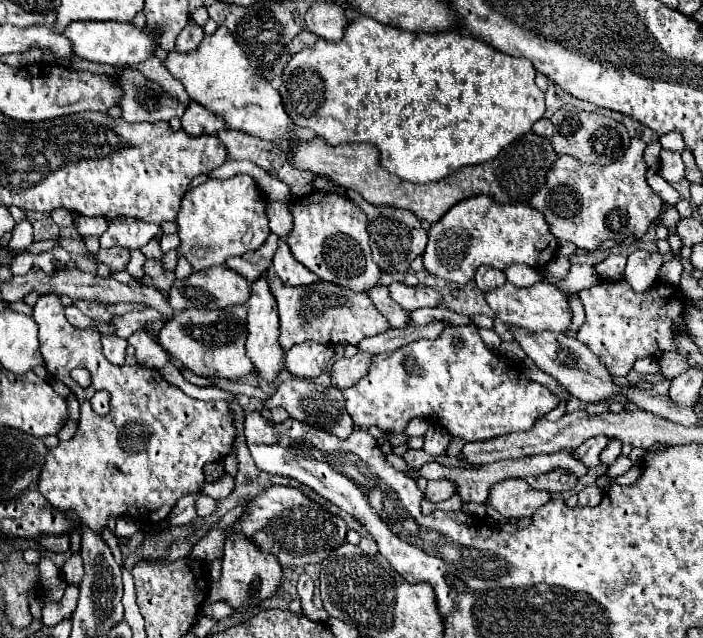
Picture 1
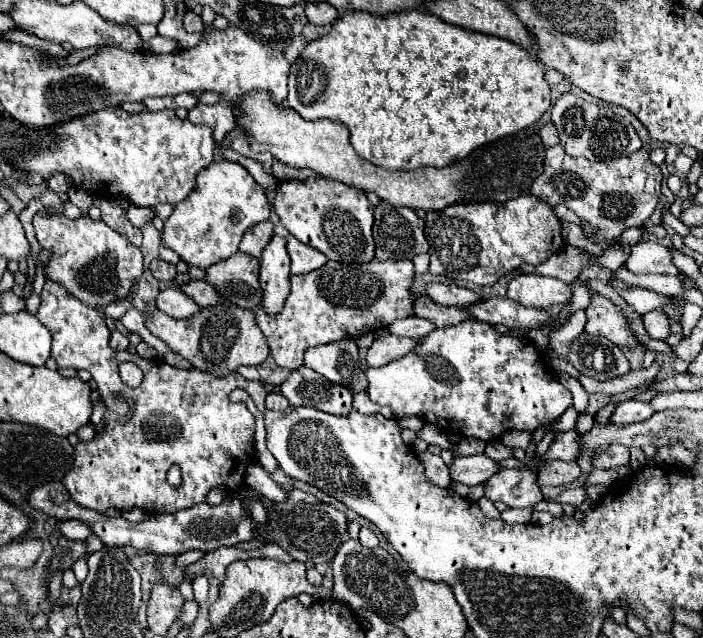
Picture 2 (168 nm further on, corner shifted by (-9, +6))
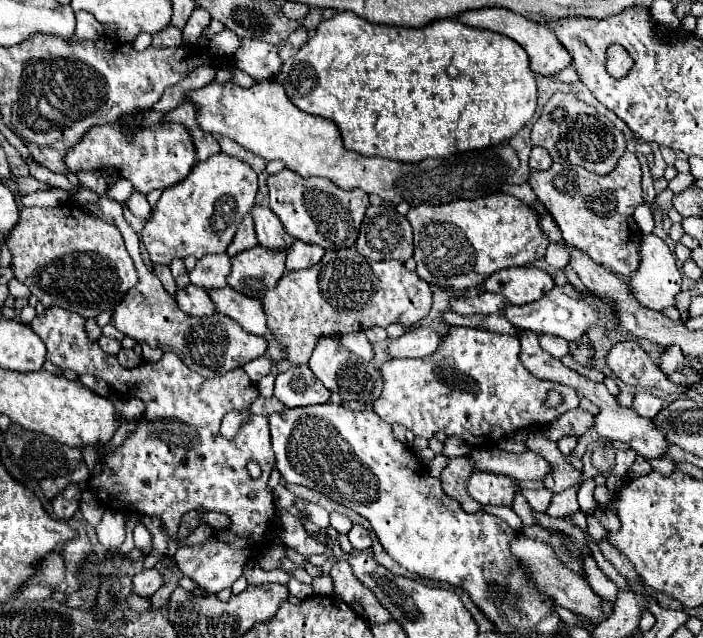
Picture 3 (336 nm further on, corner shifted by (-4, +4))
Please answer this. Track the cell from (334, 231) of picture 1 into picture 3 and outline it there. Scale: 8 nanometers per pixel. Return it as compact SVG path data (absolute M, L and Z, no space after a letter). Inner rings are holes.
M282 169L268 177L270 209L280 217L284 229L294 239L316 243L324 249L346 249L354 245L358 229L368 207L368 195L362 189L340 189L324 177L302 177L290 169Z

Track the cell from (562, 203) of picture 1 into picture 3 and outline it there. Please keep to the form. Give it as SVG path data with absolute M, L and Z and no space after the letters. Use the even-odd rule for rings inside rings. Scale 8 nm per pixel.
M626 151L620 157L618 167L604 177L576 165L554 163L550 167L550 179L540 179L540 201L570 245L586 251L596 263L620 277L630 277L640 265L642 233L634 221L634 209L644 201L640 179L640 163L630 151Z

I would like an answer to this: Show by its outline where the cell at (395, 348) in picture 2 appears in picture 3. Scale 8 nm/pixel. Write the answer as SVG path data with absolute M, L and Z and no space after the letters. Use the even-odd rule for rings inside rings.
M412 327L402 337L390 341L388 353L390 353L392 359L426 357L426 355L432 355L438 349L440 341L442 341L442 337L434 329Z

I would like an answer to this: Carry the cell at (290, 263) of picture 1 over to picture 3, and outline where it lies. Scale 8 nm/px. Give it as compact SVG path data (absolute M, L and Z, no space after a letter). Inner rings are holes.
M294 241L290 247L290 253L286 257L286 269L288 271L296 271L296 269L306 269L316 265L322 255L326 253L324 247L314 245L314 243L302 243L302 241Z

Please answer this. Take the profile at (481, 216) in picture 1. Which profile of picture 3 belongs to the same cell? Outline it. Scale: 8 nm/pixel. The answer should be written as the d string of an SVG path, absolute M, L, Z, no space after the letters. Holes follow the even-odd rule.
M504 193L472 199L472 201L458 199L442 205L418 205L408 211L406 219L414 229L414 259L418 265L416 267L418 277L428 281L430 285L448 287L448 289L476 287L494 271L530 265L546 255L546 247L550 243L548 237L538 227L538 213L520 199Z

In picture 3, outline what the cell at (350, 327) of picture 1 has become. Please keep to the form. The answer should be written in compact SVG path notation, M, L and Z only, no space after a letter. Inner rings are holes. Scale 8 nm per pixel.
M354 247L326 251L326 255L308 269L288 271L278 281L274 289L264 295L264 313L270 325L270 331L286 345L288 361L306 365L312 349L316 347L318 335L346 335L356 331L366 331L370 327L388 327L390 323L402 323L404 327L412 327L422 321L432 305L432 289L422 281L416 273L410 273L398 261L366 261Z

